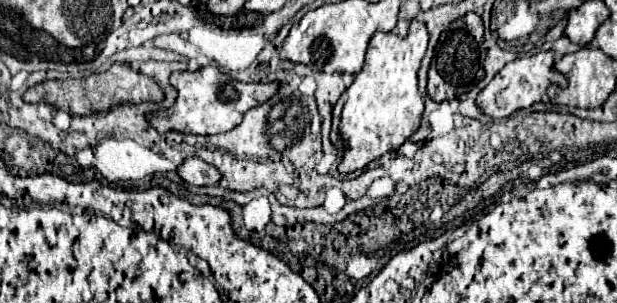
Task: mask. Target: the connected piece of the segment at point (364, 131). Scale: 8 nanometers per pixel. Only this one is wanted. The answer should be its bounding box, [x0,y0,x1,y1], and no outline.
[332,20,428,174]

